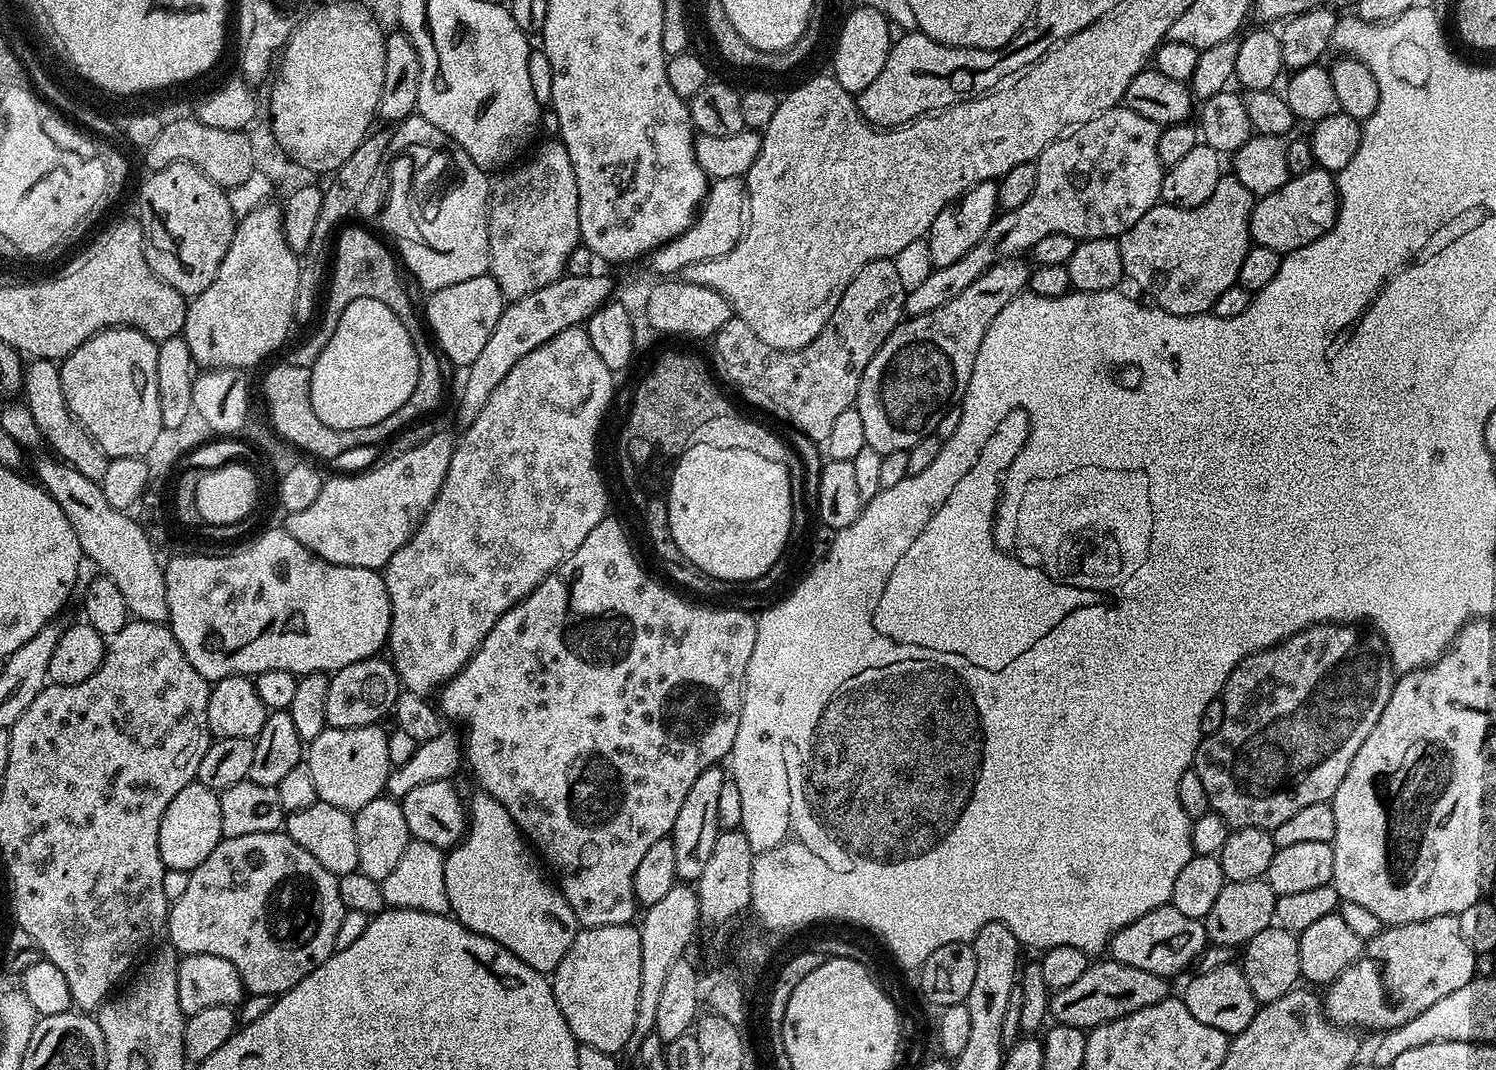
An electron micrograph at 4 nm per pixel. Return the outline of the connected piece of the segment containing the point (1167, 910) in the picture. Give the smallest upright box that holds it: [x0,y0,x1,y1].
[1110,903,1209,978]

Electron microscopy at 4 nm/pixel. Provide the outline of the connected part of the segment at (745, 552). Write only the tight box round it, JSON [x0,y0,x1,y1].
[670,452,794,582]

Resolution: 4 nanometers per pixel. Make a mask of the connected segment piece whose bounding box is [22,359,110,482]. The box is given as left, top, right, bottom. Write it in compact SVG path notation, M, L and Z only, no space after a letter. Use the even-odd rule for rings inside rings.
M33 359L24 369L23 403L28 405L30 414L44 435L44 444L63 463L70 465L78 474L97 482L106 474L106 466L110 457L94 442L94 438L82 427L73 416L66 402L66 394L62 394L62 378L60 364L54 360Z

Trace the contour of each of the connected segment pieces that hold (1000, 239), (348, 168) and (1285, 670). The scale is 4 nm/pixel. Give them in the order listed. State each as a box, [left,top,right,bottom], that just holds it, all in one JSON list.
[[904,106,1166,316],[295,130,392,321],[1192,624,1394,830]]

